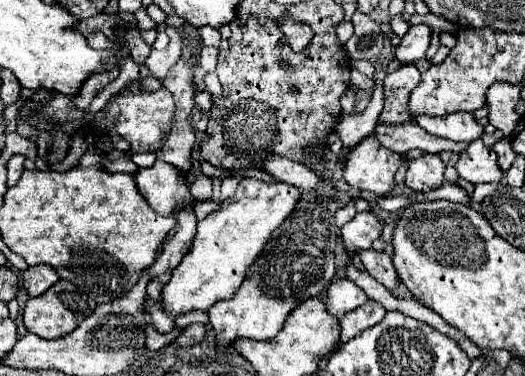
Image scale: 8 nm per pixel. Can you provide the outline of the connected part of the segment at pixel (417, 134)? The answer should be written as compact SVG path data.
M377 122L373 134L377 136L377 140L385 148L399 152L399 154L405 154L413 148L419 148L419 150L431 152L431 154L441 154L445 150L461 154L469 146L469 144L455 144L455 142L425 134L425 130L419 128L415 122L407 122L407 124L401 124L401 126L383 126L383 124Z

